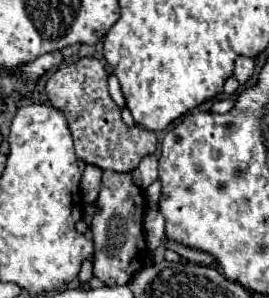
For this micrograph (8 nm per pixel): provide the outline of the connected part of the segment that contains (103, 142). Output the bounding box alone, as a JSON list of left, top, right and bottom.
[45,57,157,173]

